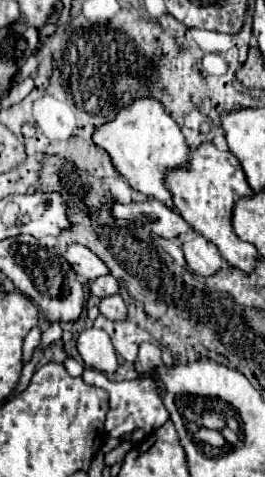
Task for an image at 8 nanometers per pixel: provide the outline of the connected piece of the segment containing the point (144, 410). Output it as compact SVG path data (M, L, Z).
M85 369L83 381L91 383L95 387L103 387L109 393L111 407L107 411L107 421L105 421L105 429L107 429L109 437L125 437L125 435L131 435L135 429L143 429L147 433L153 433L169 419L167 409L163 407L163 401L161 401L161 389L155 385L155 381L151 377L143 375L133 381L115 383L115 381L109 381L109 377L101 371Z

